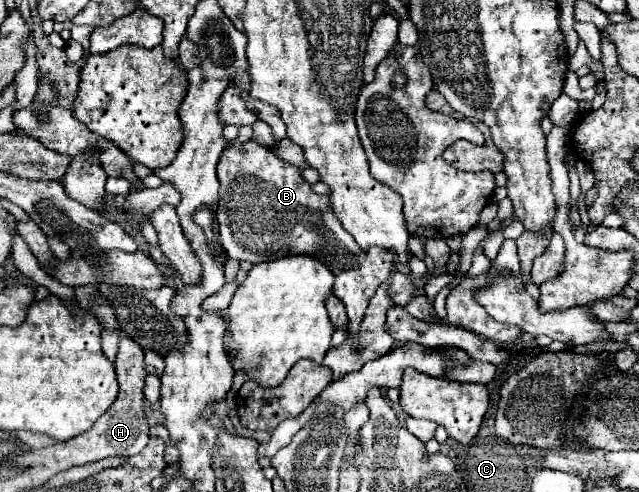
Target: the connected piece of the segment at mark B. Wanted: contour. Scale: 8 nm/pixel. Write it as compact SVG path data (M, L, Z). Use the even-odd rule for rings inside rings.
M252 139L224 149L218 163L218 181L220 201L216 219L220 225L220 241L228 257L250 263L266 263L290 255L316 257L328 265L336 277L332 291L346 305L350 337L356 339L372 295L390 275L394 255L380 247L362 251L332 213L328 197L316 195L298 167L282 161L268 147Z

